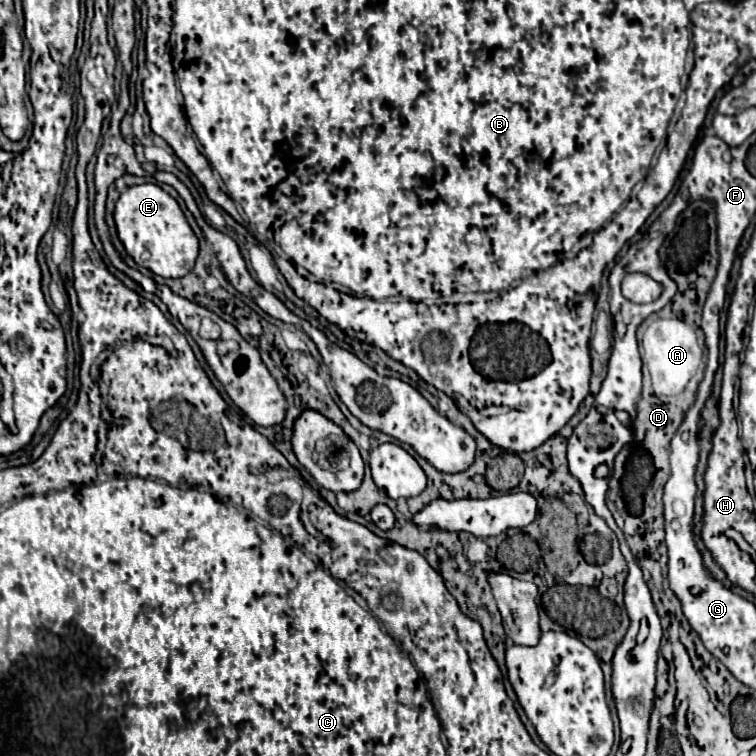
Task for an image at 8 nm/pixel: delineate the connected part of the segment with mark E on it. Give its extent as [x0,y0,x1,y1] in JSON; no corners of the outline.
[114,184,198,278]

